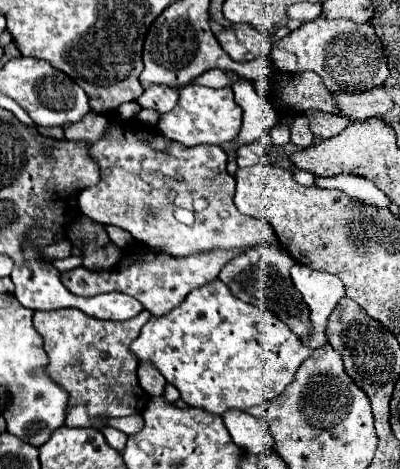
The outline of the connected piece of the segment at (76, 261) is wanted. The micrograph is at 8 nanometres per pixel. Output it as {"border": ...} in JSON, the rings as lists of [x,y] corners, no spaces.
{"border":[[[71,255],[67,258],[56,260],[56,262],[52,262],[52,266],[54,266],[56,270],[60,270],[60,272],[74,270],[74,268],[82,266],[82,258],[80,256]]]}

